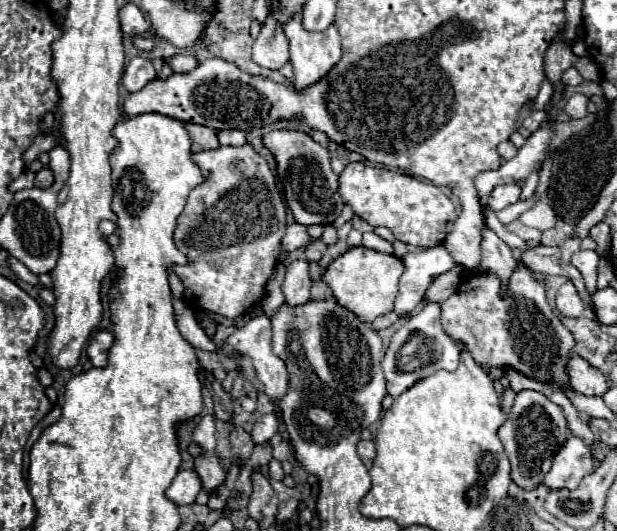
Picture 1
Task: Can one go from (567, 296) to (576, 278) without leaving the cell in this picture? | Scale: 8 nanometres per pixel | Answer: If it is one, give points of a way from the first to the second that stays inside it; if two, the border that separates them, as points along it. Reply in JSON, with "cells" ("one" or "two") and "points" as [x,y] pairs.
{"cells":"two","points":[[566,280],[570,280],[570,282],[573,282],[575,288],[579,291],[581,298],[584,300],[588,312]]}

